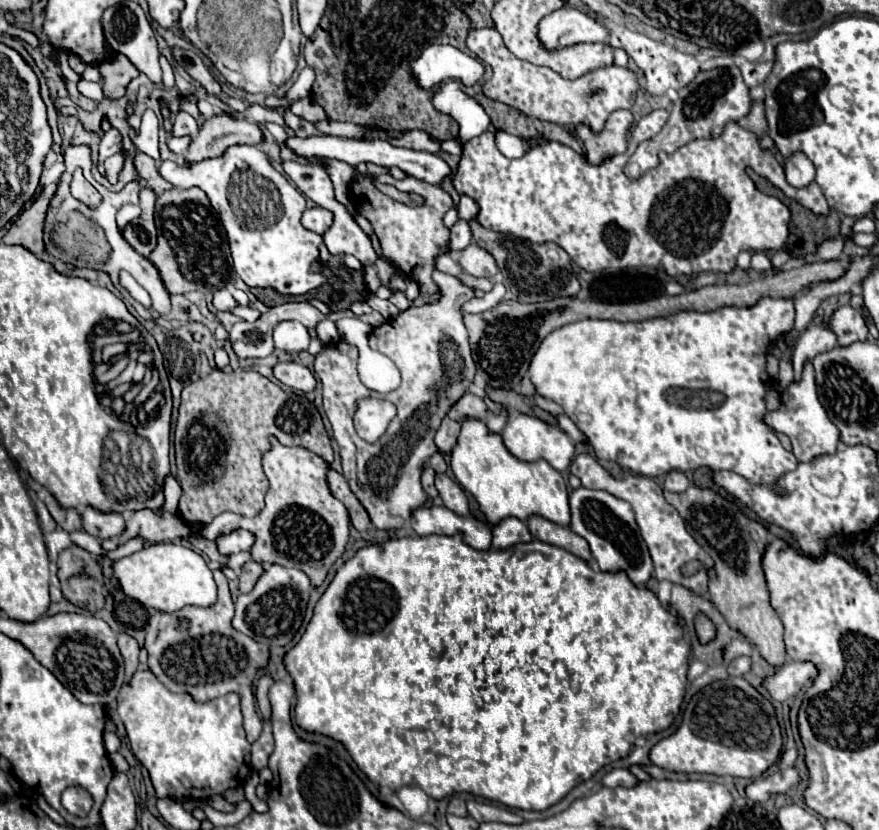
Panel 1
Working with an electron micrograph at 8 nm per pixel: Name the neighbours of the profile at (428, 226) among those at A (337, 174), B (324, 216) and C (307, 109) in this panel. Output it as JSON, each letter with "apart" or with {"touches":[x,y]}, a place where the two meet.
{"A":{"touches":[350,189]},"B":"apart","C":"apart"}

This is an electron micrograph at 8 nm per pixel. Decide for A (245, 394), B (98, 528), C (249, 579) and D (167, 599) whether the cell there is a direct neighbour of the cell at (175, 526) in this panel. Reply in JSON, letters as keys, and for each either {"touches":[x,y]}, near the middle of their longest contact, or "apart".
{"A":{"touches":[185,523]},"B":{"touches":[124,528]},"C":"apart","D":{"touches":[163,541]}}

